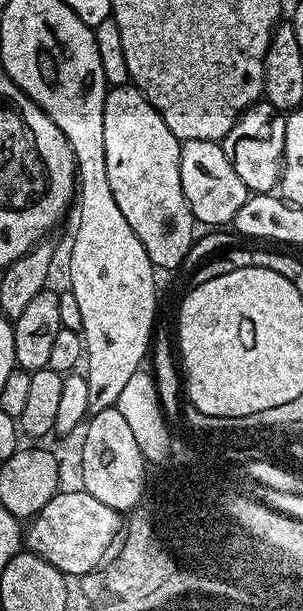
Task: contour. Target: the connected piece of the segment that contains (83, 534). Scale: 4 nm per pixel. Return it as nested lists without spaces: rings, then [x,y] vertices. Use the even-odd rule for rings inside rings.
[[[64,489],[31,518],[24,533],[24,543],[29,552],[52,563],[63,575],[81,579],[102,567],[111,552],[110,547],[116,537],[121,536],[123,529],[123,514],[105,506],[100,499],[93,498],[86,490]]]

